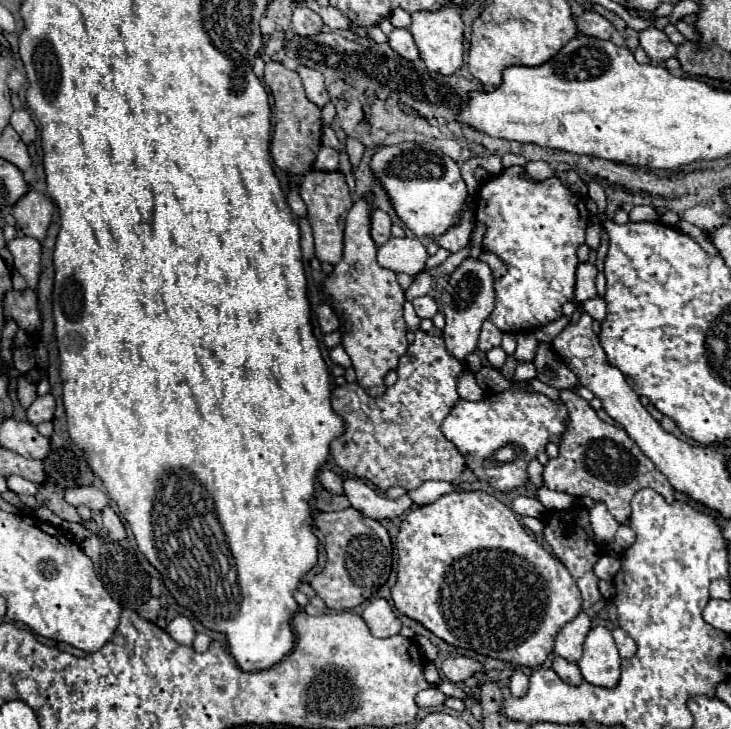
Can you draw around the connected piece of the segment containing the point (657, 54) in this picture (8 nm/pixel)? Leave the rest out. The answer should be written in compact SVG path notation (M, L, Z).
M648 27L640 31L640 45L648 53L650 59L670 59L676 55L676 45L668 39L662 29Z

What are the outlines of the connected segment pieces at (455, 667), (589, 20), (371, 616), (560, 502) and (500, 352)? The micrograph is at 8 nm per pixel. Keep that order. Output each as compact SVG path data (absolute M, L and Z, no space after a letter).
M458 657L458 659L446 661L446 677L450 681L466 681L470 675L474 675L480 669L482 669L482 665L468 657Z
M586 11L584 15L580 15L576 19L576 25L578 25L580 33L590 35L590 37L598 37L598 39L610 39L612 33L616 31L614 25L596 11Z
M386 599L370 601L368 607L362 613L362 619L366 621L366 625L370 627L370 633L374 637L398 635L398 631L402 627L396 613L394 613L394 609L390 607L390 603Z
M538 487L536 489L536 499L546 507L546 509L568 509L572 507L574 499L566 493L560 493L560 491L550 491L546 487Z
M494 347L486 357L488 357L490 365L492 365L492 367L496 367L496 369L500 369L500 367L504 365L504 361L506 361L506 353L504 353L504 349L502 349L502 347Z

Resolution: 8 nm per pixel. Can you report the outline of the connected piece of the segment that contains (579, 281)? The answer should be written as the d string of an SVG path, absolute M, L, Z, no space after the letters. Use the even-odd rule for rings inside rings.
M584 261L584 263L578 263L578 269L576 269L576 293L574 293L574 299L576 301L586 301L586 299L592 299L596 295L596 267L590 263L590 261Z

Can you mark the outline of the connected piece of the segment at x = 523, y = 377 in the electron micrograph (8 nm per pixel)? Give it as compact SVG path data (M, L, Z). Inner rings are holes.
M518 363L516 365L516 373L514 373L514 381L522 383L522 381L530 381L536 377L536 369L532 363Z

